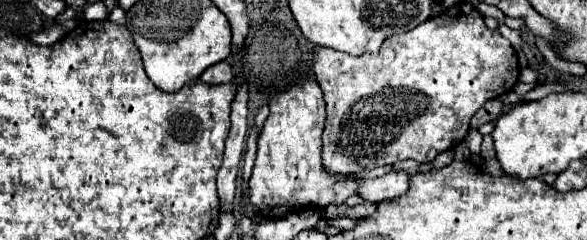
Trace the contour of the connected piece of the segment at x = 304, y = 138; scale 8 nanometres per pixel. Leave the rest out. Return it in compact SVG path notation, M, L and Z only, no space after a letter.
M297 81L289 91L279 93L269 103L269 117L263 125L257 159L249 179L249 199L267 219L285 217L305 207L343 205L347 197L357 195L361 179L355 175L329 173L321 161L321 135L325 127L323 91L315 81Z

